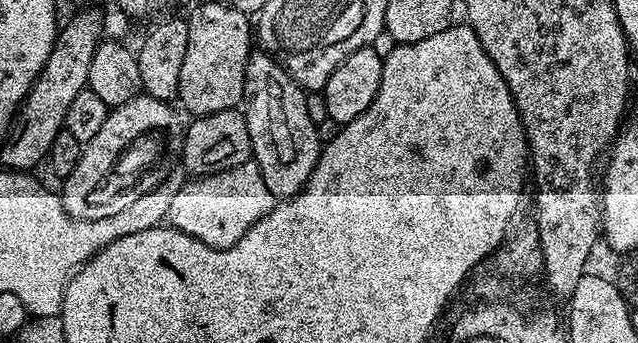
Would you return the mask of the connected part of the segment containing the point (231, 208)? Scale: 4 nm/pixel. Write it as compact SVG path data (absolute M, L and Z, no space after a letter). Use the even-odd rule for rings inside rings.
M252 160L225 172L184 181L181 192L177 192L173 204L169 204L167 222L213 248L224 250L237 244L248 228L273 209L276 201L265 185L261 168Z

